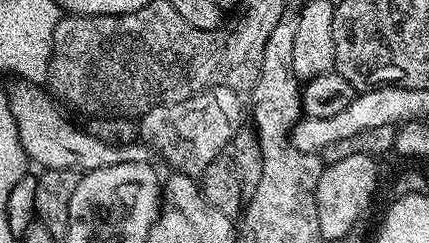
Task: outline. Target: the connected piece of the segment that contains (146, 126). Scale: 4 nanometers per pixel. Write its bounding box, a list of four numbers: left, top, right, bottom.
[138,87,244,178]

